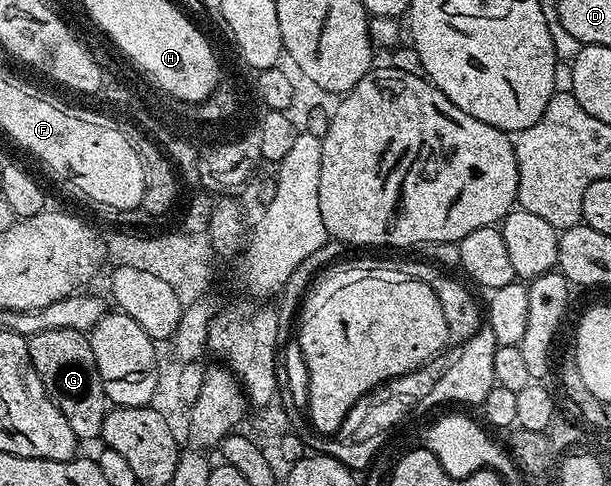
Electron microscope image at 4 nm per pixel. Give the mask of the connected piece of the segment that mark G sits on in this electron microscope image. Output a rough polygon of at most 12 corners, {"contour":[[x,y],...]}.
{"contour":[[41,330],[29,358],[76,441],[109,401],[88,333]]}

